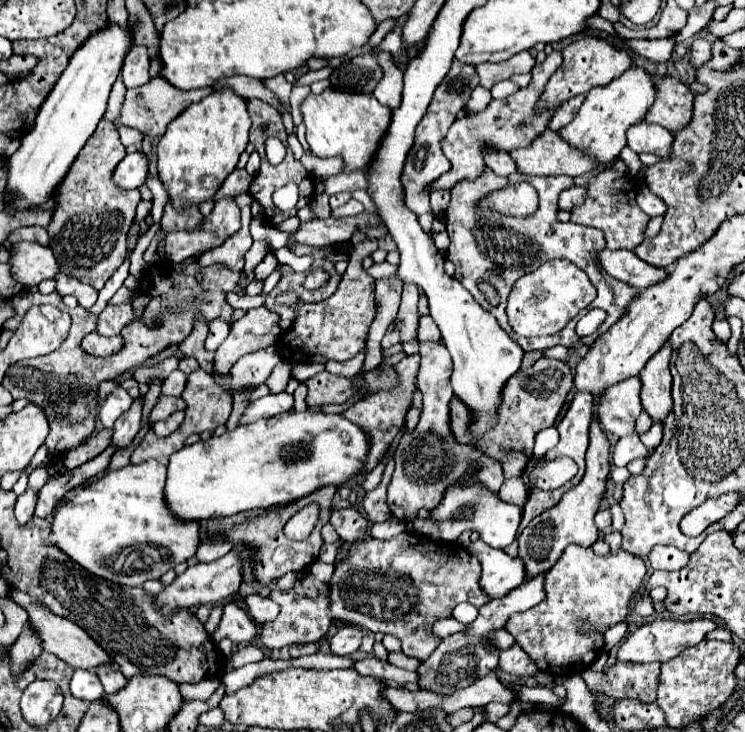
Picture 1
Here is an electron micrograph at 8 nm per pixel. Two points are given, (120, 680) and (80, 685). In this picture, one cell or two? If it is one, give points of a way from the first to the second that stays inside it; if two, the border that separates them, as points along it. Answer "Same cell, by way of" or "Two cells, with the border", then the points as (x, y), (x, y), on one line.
Two cells, with the border (97, 670), (97, 676), (100, 678), (100, 681), (102, 682), (105, 694)

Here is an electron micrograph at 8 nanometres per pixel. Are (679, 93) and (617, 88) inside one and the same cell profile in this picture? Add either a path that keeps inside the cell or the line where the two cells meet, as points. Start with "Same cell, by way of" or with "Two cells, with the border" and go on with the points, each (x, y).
Two cells, with the border (644, 122), (644, 117), (648, 114), (650, 107), (652, 107), (652, 105), (656, 102), (657, 91), (655, 81), (653, 80), (654, 76)

